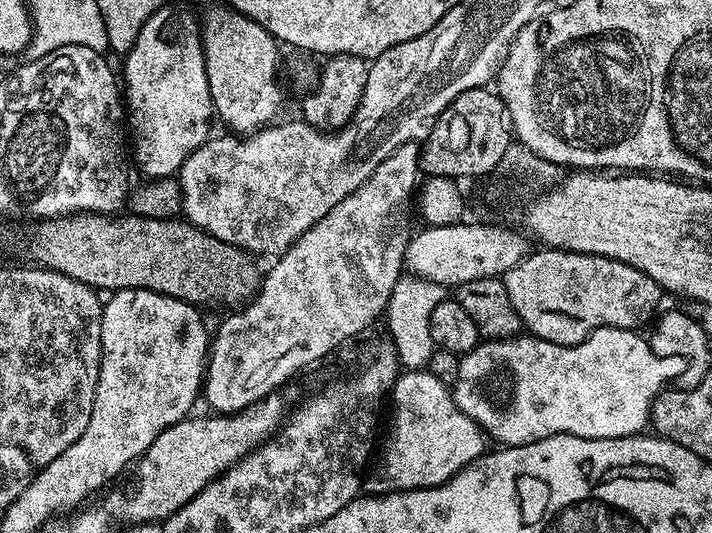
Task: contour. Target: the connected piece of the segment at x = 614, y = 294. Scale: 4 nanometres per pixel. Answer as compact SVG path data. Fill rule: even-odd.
M541 247L539 251L529 251L523 260L519 260L502 277L504 289L510 298L512 309L518 314L521 325L539 340L555 344L576 344L599 328L636 330L652 311L657 311L662 289L656 285L654 278L650 278L642 270L605 256L567 252L561 248Z

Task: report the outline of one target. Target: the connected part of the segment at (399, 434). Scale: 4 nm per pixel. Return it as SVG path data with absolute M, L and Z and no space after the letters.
M404 370L396 377L396 383L390 389L392 398L392 421L388 424L388 433L384 436L384 445L380 448L380 457L368 477L363 477L362 488L368 494L387 494L389 492L409 492L415 488L433 488L444 484L451 476L473 460L483 456L486 451L485 433L476 421L471 420L456 405L449 385L427 370Z

